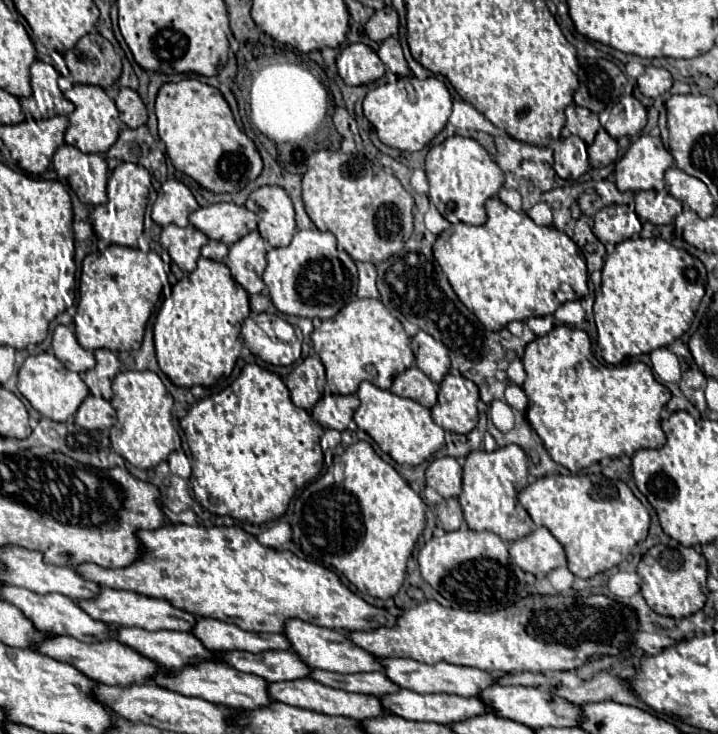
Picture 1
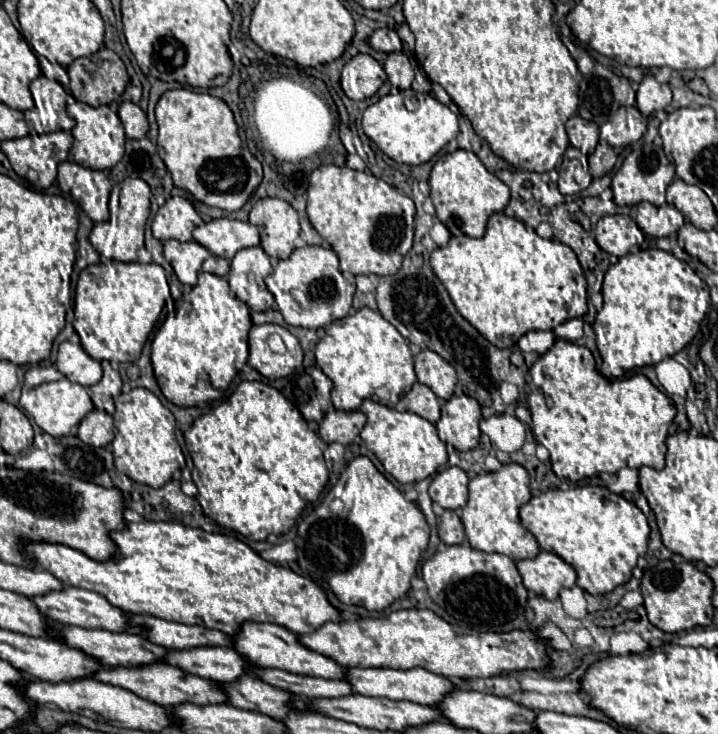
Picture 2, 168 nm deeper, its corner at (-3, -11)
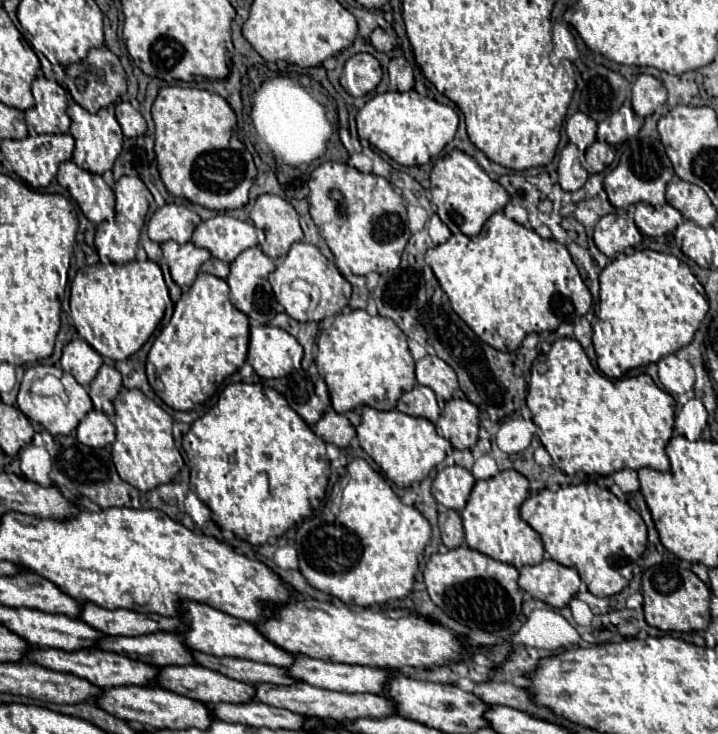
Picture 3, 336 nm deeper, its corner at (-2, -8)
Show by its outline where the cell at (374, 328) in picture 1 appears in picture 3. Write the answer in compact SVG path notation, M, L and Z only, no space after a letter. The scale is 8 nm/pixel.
M363 309L341 313L329 329L319 333L317 349L315 365L329 387L337 413L347 413L363 405L377 411L393 411L399 397L415 387L415 361L407 349L407 337L387 317L369 315Z

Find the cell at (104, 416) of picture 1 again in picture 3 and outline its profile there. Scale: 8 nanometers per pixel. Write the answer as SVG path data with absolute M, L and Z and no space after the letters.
M89 411L77 427L77 439L87 447L105 447L115 441L115 425L103 411Z

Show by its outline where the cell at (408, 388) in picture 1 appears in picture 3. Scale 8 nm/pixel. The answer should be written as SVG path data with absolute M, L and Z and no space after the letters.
M415 385L409 393L403 393L397 409L401 413L407 413L407 415L425 417L431 423L435 423L437 417L439 417L439 405L437 405L435 393L429 387L423 387L423 385Z

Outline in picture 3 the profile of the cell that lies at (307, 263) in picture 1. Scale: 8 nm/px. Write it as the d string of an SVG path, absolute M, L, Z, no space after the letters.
M293 243L289 253L277 265L277 269L269 275L271 287L275 291L277 301L285 307L285 313L295 321L323 321L325 317L337 315L351 297L351 285L343 275L337 271L327 257L309 243Z

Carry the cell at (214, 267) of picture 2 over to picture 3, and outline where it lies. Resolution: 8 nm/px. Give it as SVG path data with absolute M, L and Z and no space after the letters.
M209 259L209 261L203 263L201 271L209 273L209 275L215 275L215 277L221 277L221 279L227 279L229 265L225 261L219 261L219 259Z

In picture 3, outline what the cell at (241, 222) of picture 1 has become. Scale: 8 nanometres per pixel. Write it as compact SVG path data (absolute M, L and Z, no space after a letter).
M217 215L203 221L191 239L193 245L207 249L215 259L225 263L231 263L241 251L264 242L264 231L256 228L249 217L243 221L229 215Z

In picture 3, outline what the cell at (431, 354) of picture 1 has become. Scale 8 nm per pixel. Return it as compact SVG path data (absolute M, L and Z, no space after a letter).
M427 355L415 363L415 373L417 383L433 389L441 401L449 401L453 397L453 391L457 389L457 375L443 359Z

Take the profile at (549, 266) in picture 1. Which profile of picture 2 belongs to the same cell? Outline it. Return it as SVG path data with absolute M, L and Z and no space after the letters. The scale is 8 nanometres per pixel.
M504 212L490 216L488 230L482 238L452 236L448 246L436 248L430 254L430 264L434 274L446 286L458 312L498 348L510 348L530 330L552 330L554 326L570 318L578 318L588 310L588 284L572 248L558 240L540 238L524 222L510 218Z

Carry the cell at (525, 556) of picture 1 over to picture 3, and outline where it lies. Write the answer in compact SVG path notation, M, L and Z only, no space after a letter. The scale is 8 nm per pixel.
M545 559L539 565L523 567L519 587L531 597L551 605L567 607L581 587L579 573L573 567L565 567L553 559Z

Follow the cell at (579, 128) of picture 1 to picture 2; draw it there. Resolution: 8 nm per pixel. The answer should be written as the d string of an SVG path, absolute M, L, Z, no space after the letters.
M572 116L566 122L566 132L574 148L584 152L586 156L594 152L598 144L598 124L592 124L590 120L584 120L580 116Z

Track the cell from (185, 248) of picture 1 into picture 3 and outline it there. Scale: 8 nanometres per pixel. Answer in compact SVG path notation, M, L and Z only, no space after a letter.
M167 241L161 247L163 247L163 257L169 265L171 277L181 289L187 289L193 285L199 273L199 267L211 257L207 249L195 247L193 243L179 245L175 241Z

